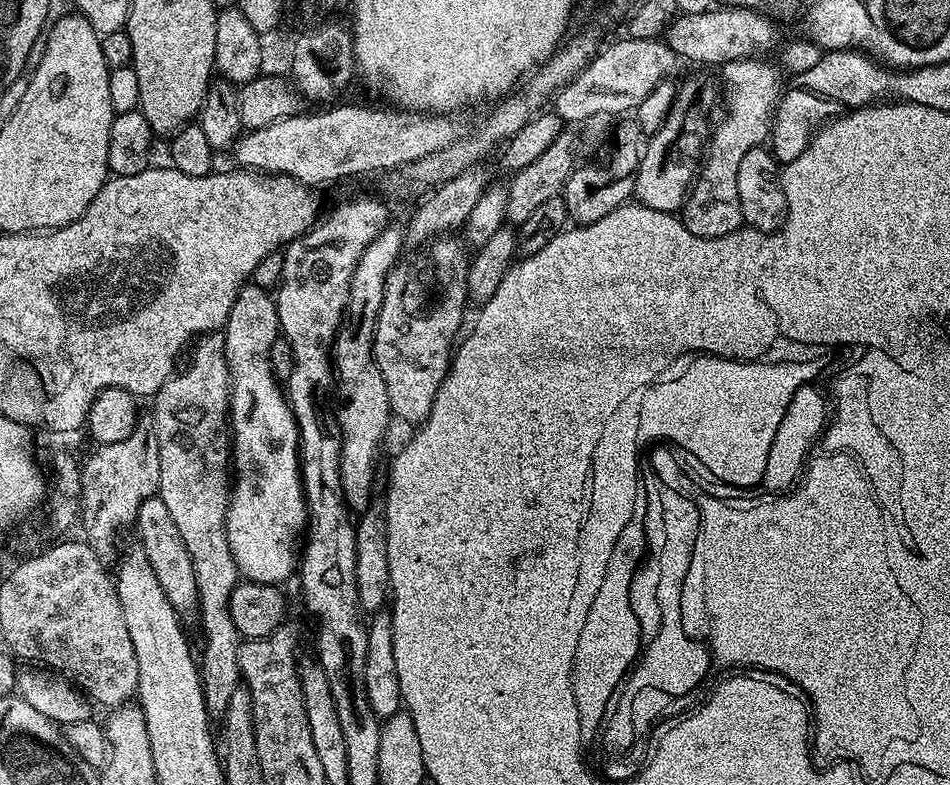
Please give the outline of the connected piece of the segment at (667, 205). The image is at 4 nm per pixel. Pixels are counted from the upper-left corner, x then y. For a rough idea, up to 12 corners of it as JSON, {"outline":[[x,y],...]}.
{"outline":[[712,80],[679,85],[647,137],[635,203],[679,213],[710,139]]}

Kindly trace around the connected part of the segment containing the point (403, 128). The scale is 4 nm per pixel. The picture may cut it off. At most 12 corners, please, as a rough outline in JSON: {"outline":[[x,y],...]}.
{"outline":[[342,105],[247,131],[237,165],[317,186],[399,169],[446,114]]}

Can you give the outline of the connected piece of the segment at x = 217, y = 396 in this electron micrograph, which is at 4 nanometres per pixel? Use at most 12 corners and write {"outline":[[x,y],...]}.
{"outline":[[220,332],[154,397],[166,502],[198,590],[209,717],[227,710],[242,637],[224,528],[230,381]]}

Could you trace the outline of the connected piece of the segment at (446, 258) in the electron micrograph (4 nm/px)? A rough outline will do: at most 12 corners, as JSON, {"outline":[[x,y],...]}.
{"outline":[[445,234],[384,279],[372,353],[423,424],[461,335],[470,252]]}

